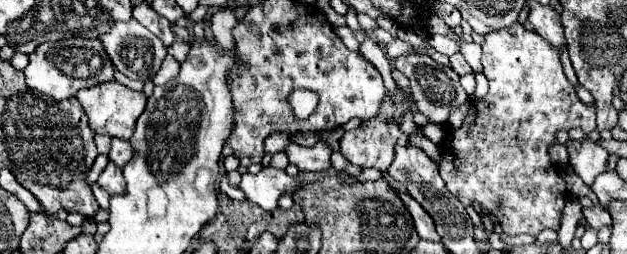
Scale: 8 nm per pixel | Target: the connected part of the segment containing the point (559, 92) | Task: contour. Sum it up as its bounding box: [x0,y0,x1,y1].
[441,22,597,236]

